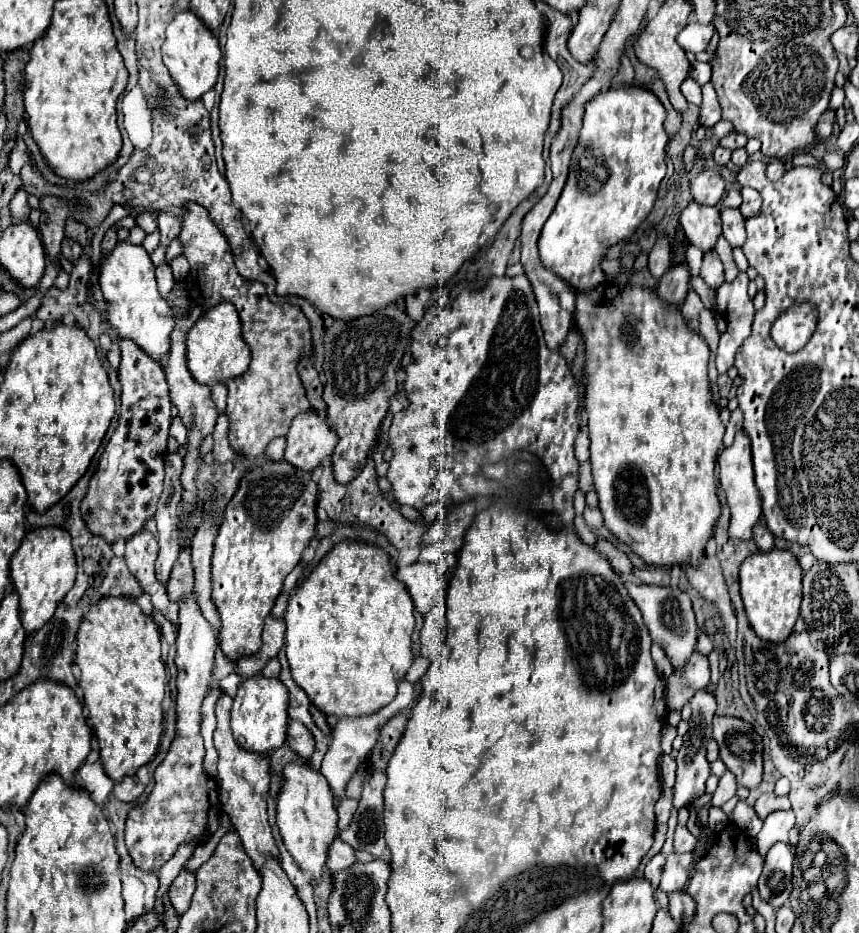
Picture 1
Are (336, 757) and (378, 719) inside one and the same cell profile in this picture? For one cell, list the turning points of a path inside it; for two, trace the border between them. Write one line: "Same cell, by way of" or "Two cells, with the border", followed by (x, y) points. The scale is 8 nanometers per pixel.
Same cell, by way of (338, 744)

